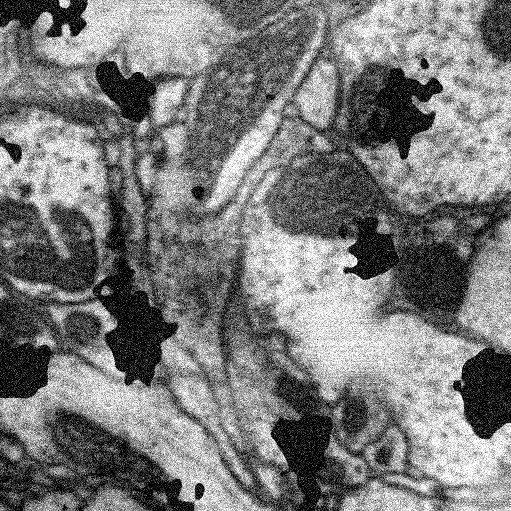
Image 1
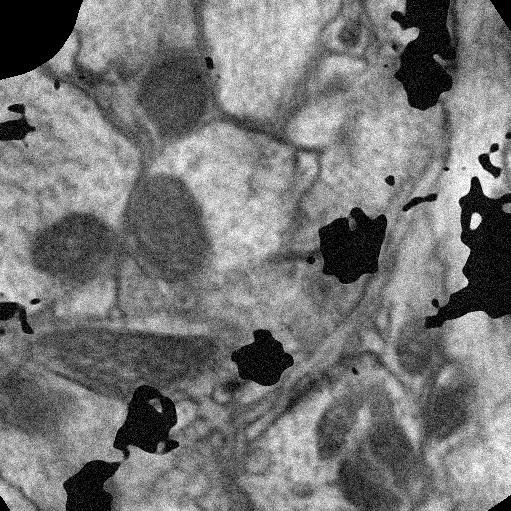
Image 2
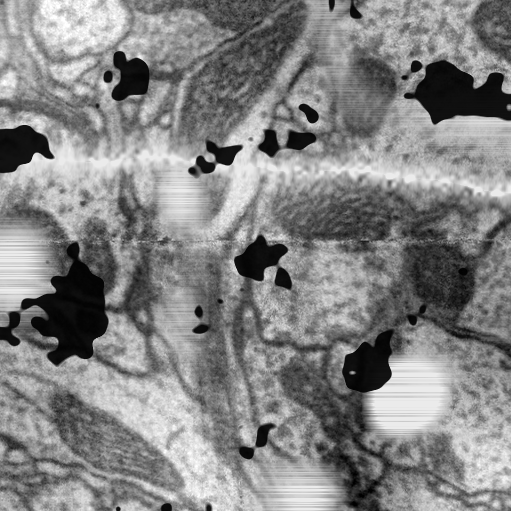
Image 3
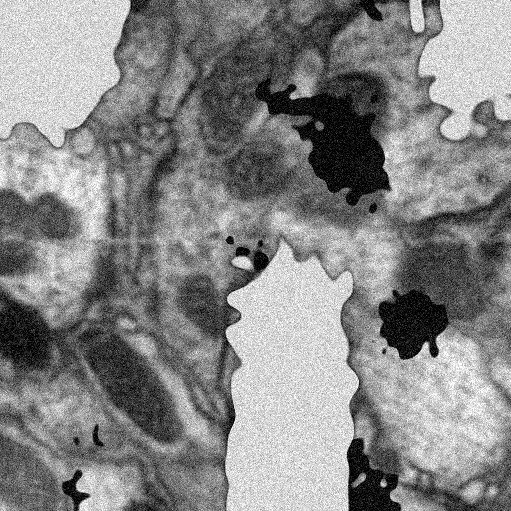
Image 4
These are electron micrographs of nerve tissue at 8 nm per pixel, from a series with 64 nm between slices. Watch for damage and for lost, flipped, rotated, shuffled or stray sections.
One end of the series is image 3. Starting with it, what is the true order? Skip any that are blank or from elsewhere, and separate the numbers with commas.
3, 1, 2, 4

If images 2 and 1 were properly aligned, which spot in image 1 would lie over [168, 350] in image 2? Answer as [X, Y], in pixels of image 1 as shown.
[227, 130]

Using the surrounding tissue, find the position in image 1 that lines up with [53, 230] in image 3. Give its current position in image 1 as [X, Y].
[40, 229]

